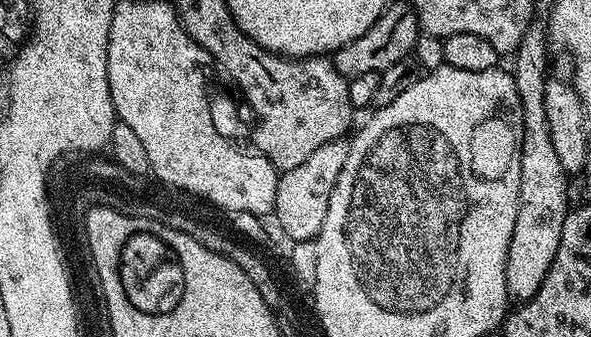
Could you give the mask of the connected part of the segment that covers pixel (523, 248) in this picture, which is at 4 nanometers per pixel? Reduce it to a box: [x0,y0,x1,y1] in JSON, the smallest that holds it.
[506,20,572,302]

